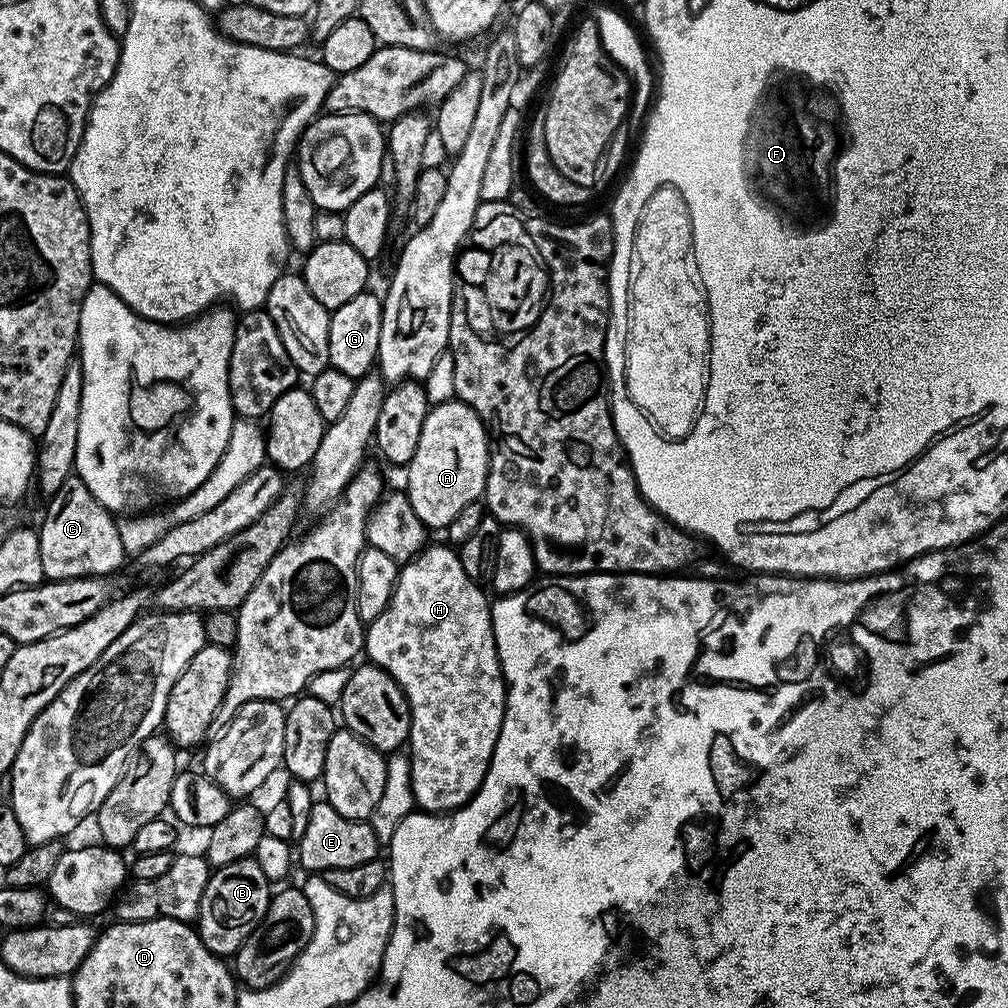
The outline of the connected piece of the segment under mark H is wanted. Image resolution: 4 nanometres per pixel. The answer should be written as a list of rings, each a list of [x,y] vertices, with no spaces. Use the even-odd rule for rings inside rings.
[[[444,542],[434,544],[425,547],[419,556],[409,560],[407,564],[401,567],[400,576],[396,579],[396,589],[386,606],[386,610],[382,610],[382,614],[378,614],[378,618],[374,618],[367,625],[364,633],[363,651],[366,653],[366,656],[368,652],[367,659],[371,663],[377,664],[382,670],[386,670],[391,674],[394,682],[400,684],[400,688],[408,699],[408,709],[410,710],[412,725],[410,726],[406,752],[408,755],[408,765],[410,766],[412,799],[415,807],[426,812],[443,814],[453,812],[454,809],[467,804],[486,778],[488,767],[494,754],[494,746],[498,742],[498,734],[502,730],[502,722],[504,721],[504,693],[506,685],[504,682],[504,671],[500,669],[500,659],[498,658],[498,650],[494,642],[494,634],[492,633],[490,600],[489,597],[484,597],[485,589],[473,582],[466,574],[466,570],[462,570],[462,562],[455,547],[449,546]]]

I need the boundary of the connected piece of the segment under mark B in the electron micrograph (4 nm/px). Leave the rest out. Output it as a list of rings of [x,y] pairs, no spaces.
[[[254,858],[230,862],[226,866],[215,869],[206,882],[206,890],[202,894],[200,915],[194,924],[200,934],[200,941],[221,958],[235,957],[237,950],[250,938],[250,934],[262,922],[268,913],[268,904],[274,895],[266,874],[262,874],[262,866]]]

